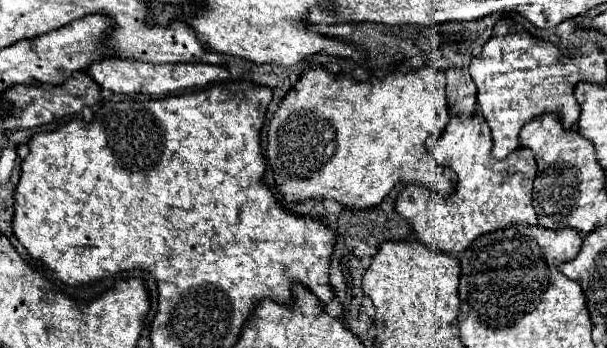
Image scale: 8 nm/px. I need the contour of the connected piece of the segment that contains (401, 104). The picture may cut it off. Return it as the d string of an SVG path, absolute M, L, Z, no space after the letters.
M322 66L308 68L284 96L268 126L268 164L280 194L286 202L334 198L336 202L358 210L380 204L398 182L424 184L440 196L450 196L456 186L456 174L440 166L426 148L426 140L430 136L440 136L450 120L444 90L446 78L436 66L422 66L404 74L394 70L382 78L364 82L332 74Z

